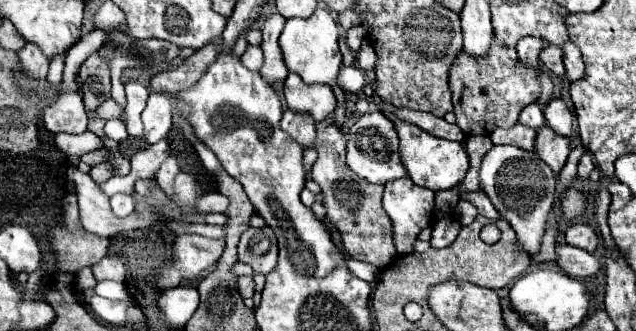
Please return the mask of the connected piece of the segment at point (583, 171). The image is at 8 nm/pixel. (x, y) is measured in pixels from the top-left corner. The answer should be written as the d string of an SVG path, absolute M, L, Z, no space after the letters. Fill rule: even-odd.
M586 150L584 152L584 156L580 158L580 162L578 162L578 178L580 180L586 180L588 176L590 176L590 172L594 170L594 162L592 162L592 154Z

